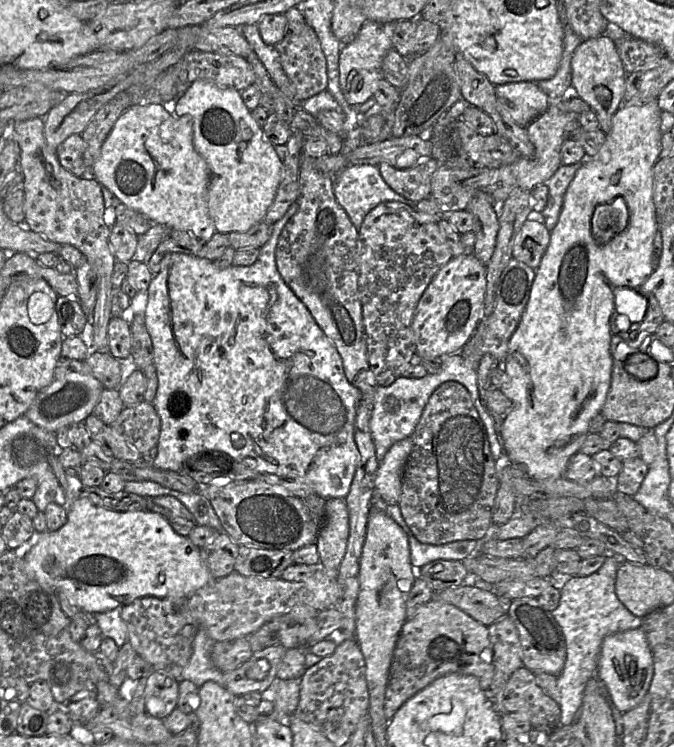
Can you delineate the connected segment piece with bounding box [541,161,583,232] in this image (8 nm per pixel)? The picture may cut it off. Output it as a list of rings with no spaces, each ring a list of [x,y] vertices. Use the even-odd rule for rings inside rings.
[[[583,161],[573,165],[561,165],[547,182],[549,188],[548,201],[541,215],[549,232],[557,224],[565,193],[582,164]]]

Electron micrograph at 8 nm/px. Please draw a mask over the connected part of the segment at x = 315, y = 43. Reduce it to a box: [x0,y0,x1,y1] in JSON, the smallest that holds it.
[277,24,327,102]

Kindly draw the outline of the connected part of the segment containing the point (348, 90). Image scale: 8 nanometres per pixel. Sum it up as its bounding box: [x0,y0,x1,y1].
[339,20,395,106]

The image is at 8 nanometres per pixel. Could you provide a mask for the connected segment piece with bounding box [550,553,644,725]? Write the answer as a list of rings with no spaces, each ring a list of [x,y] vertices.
[[[605,554],[604,564],[589,576],[570,576],[560,584],[561,598],[558,607],[552,612],[560,625],[566,641],[566,660],[552,697],[560,707],[559,725],[574,722],[577,711],[582,706],[587,682],[596,676],[597,662],[603,639],[610,634],[640,628],[641,617],[632,614],[619,600],[616,593],[616,577],[622,556]]]

